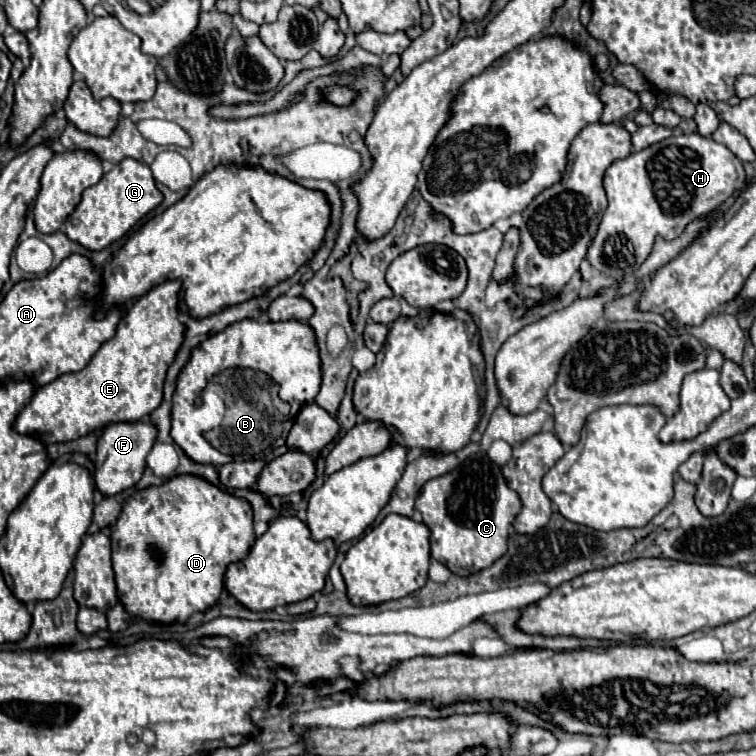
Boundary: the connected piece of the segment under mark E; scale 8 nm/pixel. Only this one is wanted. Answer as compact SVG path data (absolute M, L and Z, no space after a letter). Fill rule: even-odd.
M178 279L166 281L136 299L118 323L116 335L106 341L90 363L76 373L64 373L40 387L16 419L18 433L50 433L54 441L72 441L118 421L148 417L164 397L164 379L184 343L186 325L178 315Z

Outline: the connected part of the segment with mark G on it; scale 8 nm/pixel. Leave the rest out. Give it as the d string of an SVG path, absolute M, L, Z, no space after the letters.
M124 159L122 163L116 163L108 173L104 173L98 185L88 187L82 193L80 203L64 223L64 231L72 241L84 245L86 249L100 251L128 235L134 225L160 203L162 193L156 187L150 167L138 163L136 159Z

